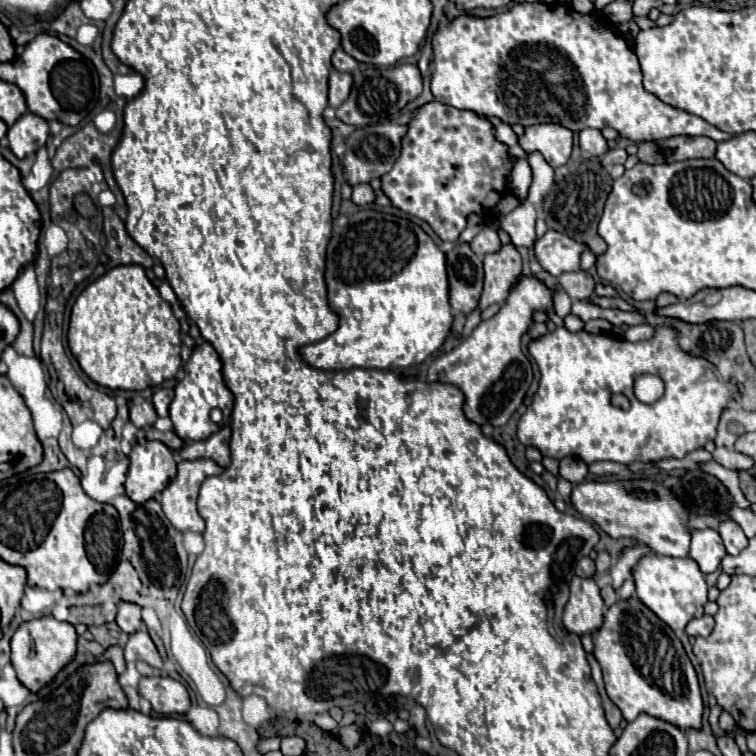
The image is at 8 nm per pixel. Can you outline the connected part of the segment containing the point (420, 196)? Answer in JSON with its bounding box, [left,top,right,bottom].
[382,102,514,240]

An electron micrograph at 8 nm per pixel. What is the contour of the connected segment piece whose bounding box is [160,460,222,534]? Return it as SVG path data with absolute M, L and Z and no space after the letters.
M184 460L178 464L176 480L172 480L172 484L168 484L168 488L160 494L162 510L178 532L204 532L204 520L196 508L198 490L206 478L220 472L222 468L212 460Z

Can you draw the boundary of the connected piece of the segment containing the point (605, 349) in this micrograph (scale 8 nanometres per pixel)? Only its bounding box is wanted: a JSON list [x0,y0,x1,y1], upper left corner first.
[518,328,734,464]

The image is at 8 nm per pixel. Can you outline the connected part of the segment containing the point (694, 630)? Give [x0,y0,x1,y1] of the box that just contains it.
[686,614,714,636]

